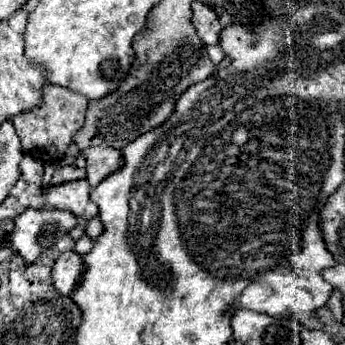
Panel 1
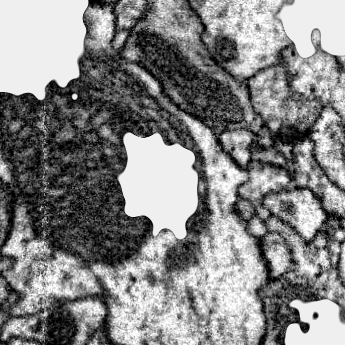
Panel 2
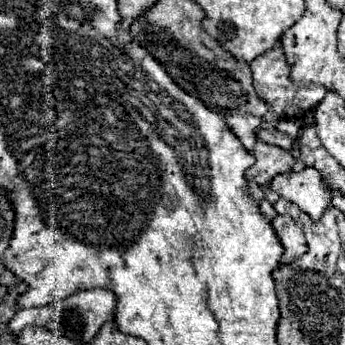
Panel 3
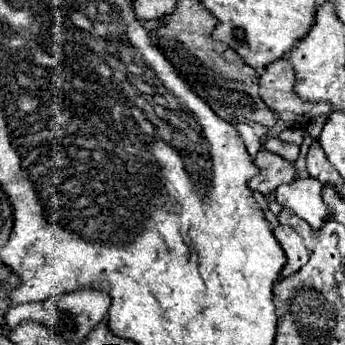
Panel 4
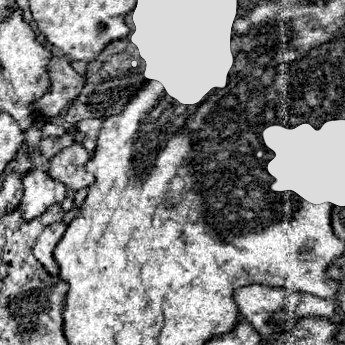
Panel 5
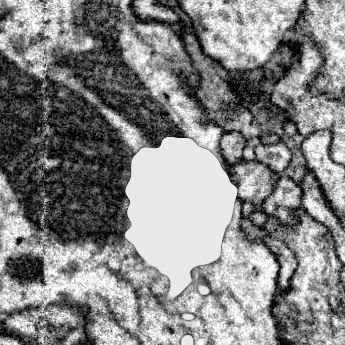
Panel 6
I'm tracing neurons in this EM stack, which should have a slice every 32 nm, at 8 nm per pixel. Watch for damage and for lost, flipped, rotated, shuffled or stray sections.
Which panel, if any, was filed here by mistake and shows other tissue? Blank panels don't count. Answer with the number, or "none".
none

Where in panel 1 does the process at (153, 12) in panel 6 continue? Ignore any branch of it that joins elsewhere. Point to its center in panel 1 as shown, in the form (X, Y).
(207, 26)

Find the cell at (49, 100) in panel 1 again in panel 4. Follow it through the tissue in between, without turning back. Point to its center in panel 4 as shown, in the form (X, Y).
(277, 85)

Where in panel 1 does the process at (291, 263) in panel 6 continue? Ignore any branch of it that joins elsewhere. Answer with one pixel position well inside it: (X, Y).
(66, 271)

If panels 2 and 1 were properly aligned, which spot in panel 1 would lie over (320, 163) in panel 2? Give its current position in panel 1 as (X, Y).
(16, 183)

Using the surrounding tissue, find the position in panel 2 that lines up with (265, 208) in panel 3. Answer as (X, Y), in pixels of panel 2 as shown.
(257, 225)

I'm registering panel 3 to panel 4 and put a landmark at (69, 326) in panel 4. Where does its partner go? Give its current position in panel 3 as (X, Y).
(73, 328)

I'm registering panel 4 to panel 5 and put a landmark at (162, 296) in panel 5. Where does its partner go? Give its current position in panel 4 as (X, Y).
(179, 301)

